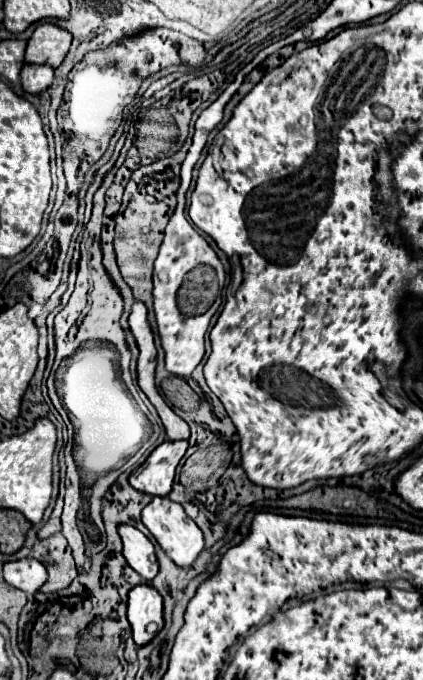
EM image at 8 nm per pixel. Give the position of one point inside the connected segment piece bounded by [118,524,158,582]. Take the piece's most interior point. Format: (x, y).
(138, 550)

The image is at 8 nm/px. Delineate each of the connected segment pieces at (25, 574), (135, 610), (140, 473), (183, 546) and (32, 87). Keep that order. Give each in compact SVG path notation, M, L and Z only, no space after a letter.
M34 558L8 562L4 566L4 580L14 588L20 588L28 594L36 594L46 582L46 568Z
M140 584L128 598L128 622L132 626L136 646L146 646L164 626L162 596L156 588Z
M170 442L160 444L146 462L130 474L130 484L142 494L150 496L168 496L174 482L174 472L182 460L188 442Z
M152 498L152 502L142 510L142 524L150 530L150 534L156 538L156 542L162 546L162 550L178 564L178 566L192 566L192 562L198 558L198 554L204 548L204 538L200 528L190 520L184 512L184 508L168 498Z
M24 64L20 72L20 82L24 92L28 94L40 94L46 90L54 80L54 70L48 66L38 66L38 64Z

